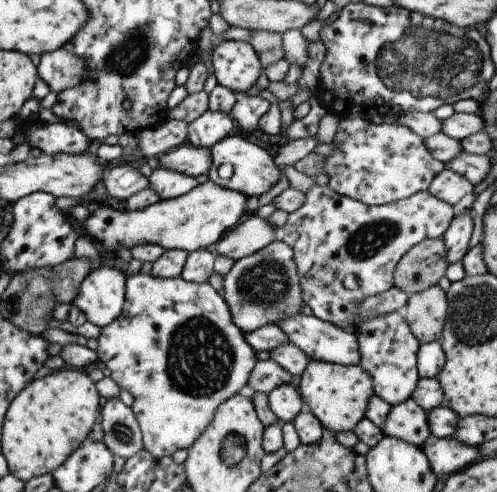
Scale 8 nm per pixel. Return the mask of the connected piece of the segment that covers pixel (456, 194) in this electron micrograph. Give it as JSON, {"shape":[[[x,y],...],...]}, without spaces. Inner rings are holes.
{"shape":[[[444,168],[429,182],[427,192],[452,207],[465,194],[472,193],[472,188],[473,186],[463,176]]]}

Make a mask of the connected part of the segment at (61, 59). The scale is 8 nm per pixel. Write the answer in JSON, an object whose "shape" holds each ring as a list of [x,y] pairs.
{"shape":[[[64,49],[41,54],[35,70],[48,91],[55,92],[55,94],[67,88],[73,88],[82,81],[89,80],[91,76],[85,62],[73,52],[67,52]]]}

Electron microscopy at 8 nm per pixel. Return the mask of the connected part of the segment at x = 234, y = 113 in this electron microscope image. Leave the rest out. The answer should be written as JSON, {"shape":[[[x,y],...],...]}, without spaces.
{"shape":[[[242,94],[238,96],[233,108],[230,110],[230,116],[232,119],[240,125],[240,127],[252,133],[258,127],[258,120],[273,107],[273,95],[266,94],[258,96],[247,96]]]}

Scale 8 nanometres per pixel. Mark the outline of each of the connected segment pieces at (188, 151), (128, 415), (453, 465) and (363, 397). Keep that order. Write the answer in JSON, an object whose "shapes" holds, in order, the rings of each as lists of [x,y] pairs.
{"shapes":[[[[186,144],[177,146],[175,150],[165,152],[156,158],[158,167],[173,170],[191,178],[206,174],[211,166],[207,148],[189,147]]],[[[119,398],[101,401],[101,441],[112,456],[127,459],[142,450],[142,437],[129,406]]],[[[427,436],[420,450],[425,454],[429,468],[435,476],[449,476],[481,458],[478,448],[465,446],[451,437]]],[[[309,359],[295,380],[303,409],[311,412],[322,428],[334,434],[353,431],[357,422],[365,417],[367,400],[374,394],[371,378],[358,365],[346,366]]]]}

